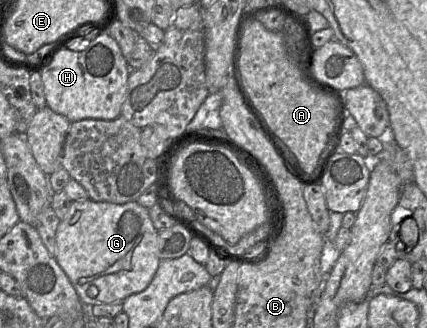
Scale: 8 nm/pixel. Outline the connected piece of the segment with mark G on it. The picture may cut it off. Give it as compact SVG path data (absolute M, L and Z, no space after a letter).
M91 199L72 201L56 230L55 259L87 308L102 303L123 302L128 296L145 290L158 269L161 260L158 230L151 221L148 208L137 201L123 204Z

